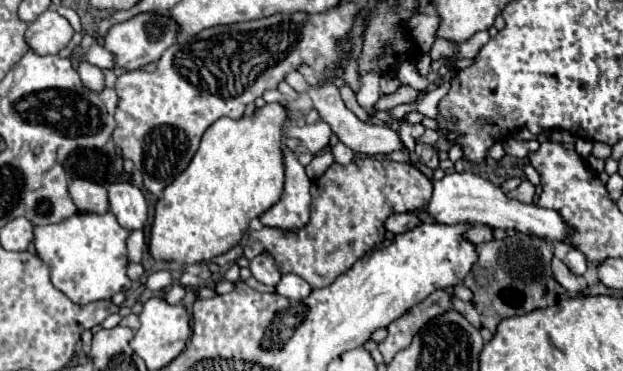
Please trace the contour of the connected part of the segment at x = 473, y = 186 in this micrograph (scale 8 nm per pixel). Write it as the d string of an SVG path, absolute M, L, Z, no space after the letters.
M399 119L398 123L400 138L410 152L410 161L432 180L434 192L426 204L426 212L430 218L434 218L436 222L442 222L442 224L470 222L470 224L488 224L492 228L504 228L504 230L512 228L516 232L532 234L536 238L548 238L550 242L566 242L566 238L572 232L572 226L568 226L568 222L564 222L564 218L560 218L560 214L556 214L556 210L544 210L534 204L524 204L520 200L506 198L498 186L494 186L492 182L484 180L472 172L452 172L452 174L446 174L442 180L436 180L433 170L420 164L414 153L416 145L414 137L420 137L421 132L425 132L425 127L422 124L410 124L406 119Z

